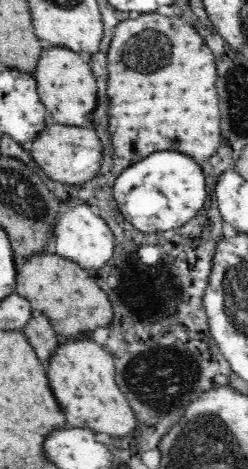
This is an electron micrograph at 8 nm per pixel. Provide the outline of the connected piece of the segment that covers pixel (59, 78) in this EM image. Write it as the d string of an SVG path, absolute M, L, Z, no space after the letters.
M65 47L43 50L33 77L40 99L47 107L49 121L68 127L82 127L92 123L92 113L98 105L97 83L90 64L86 64L80 54Z

